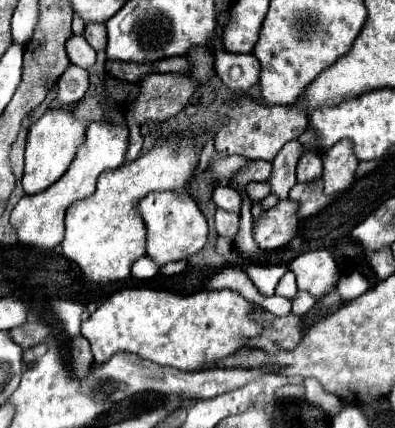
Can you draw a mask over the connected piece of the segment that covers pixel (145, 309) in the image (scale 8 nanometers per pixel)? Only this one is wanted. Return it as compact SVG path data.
M131 287L103 301L97 311L81 323L81 335L91 343L95 363L105 363L105 359L117 351L133 351L155 363L193 371L241 349L245 337L259 335L259 323L249 317L253 309L253 303L230 289L202 289L185 296L163 289Z

